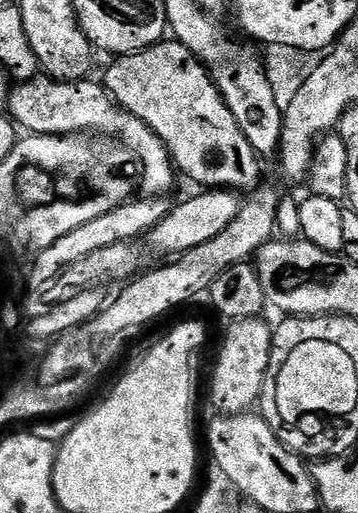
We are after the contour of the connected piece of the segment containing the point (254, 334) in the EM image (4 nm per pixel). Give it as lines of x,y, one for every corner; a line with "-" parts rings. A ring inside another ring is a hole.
261,317
240,318
229,323
226,335
222,338
222,347
218,350
218,363
214,366
214,379
210,382
210,398
214,406
222,414
245,414
250,406
259,401
262,396
262,385
270,363
270,340
272,337
271,323
262,322

